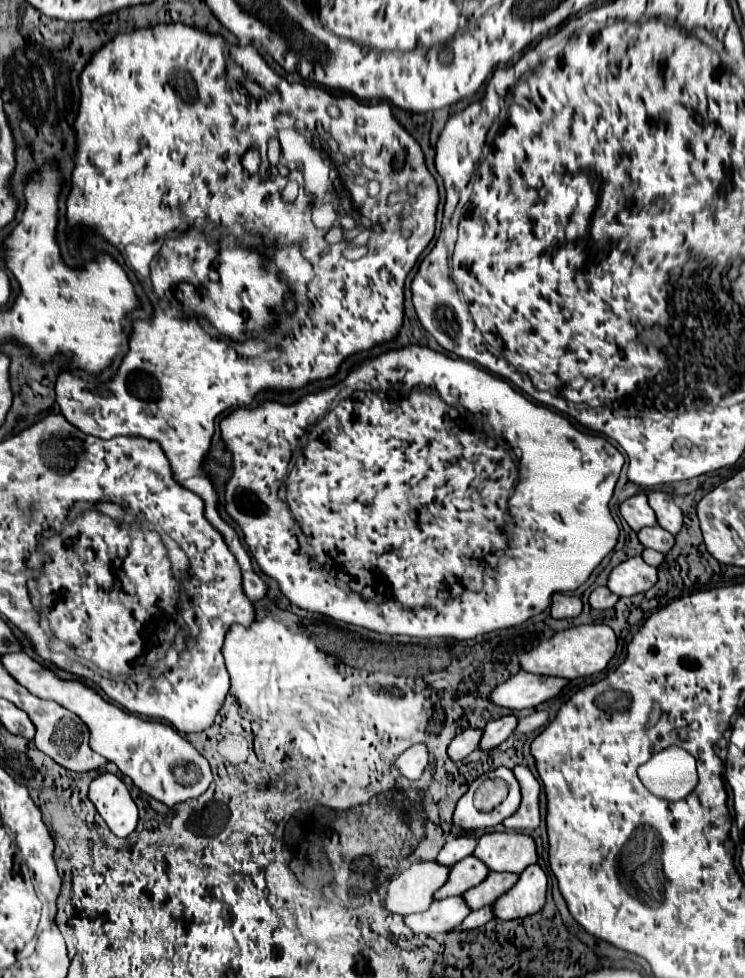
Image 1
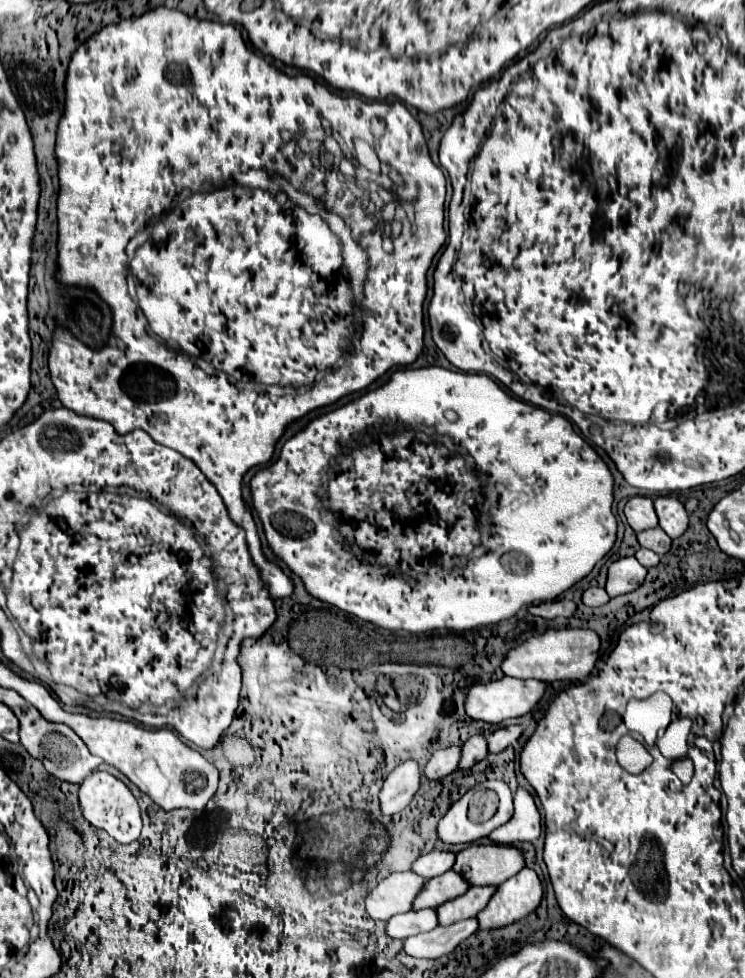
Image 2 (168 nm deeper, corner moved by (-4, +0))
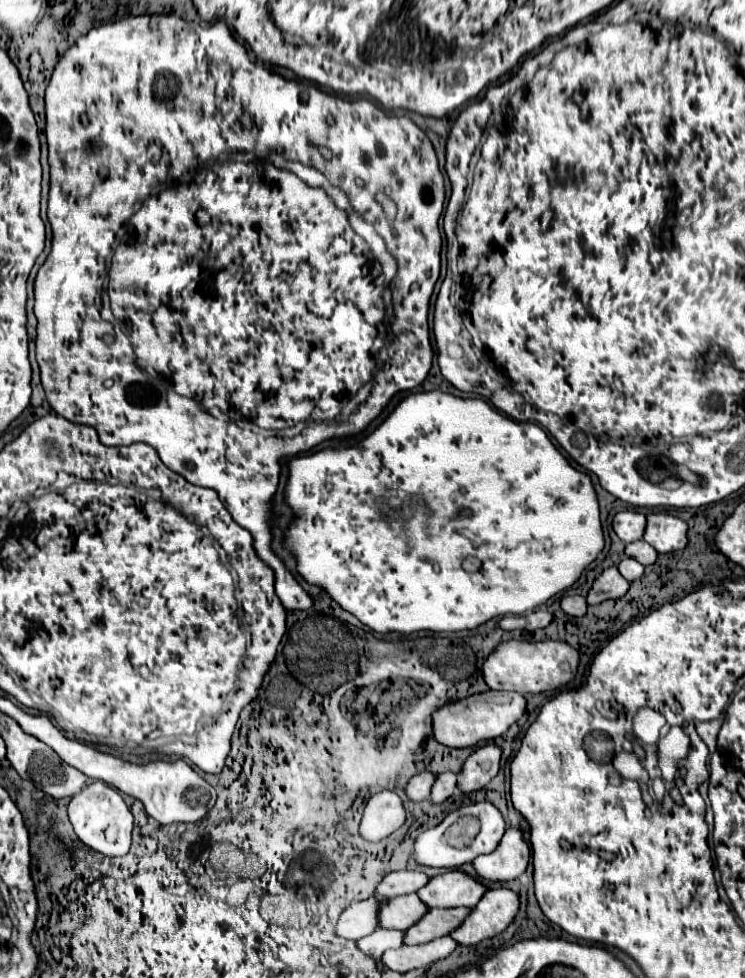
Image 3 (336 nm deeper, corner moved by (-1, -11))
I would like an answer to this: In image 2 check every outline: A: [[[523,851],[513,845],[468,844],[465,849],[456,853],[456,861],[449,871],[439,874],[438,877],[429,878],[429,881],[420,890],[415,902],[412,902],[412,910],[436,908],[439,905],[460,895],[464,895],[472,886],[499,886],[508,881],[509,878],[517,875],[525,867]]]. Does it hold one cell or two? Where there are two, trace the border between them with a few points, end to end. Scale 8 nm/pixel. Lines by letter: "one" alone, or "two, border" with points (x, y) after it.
A: two, border (451, 868), (457, 871), (471, 886)

